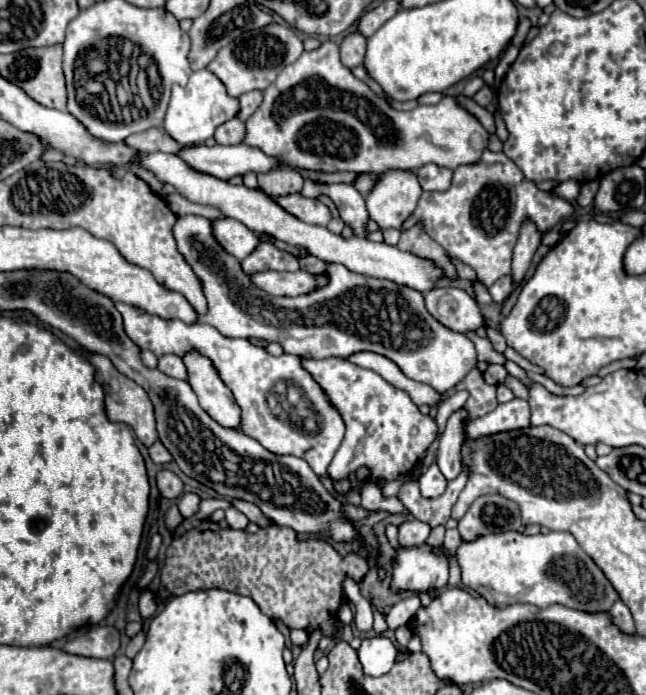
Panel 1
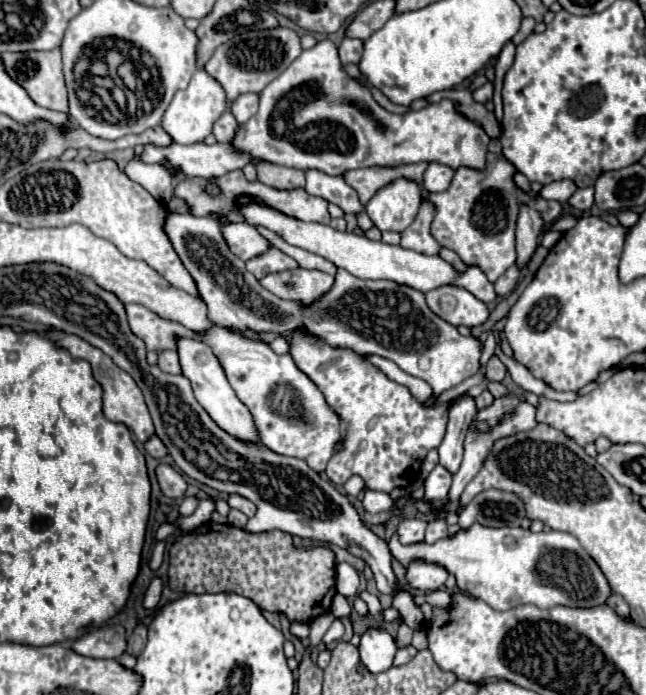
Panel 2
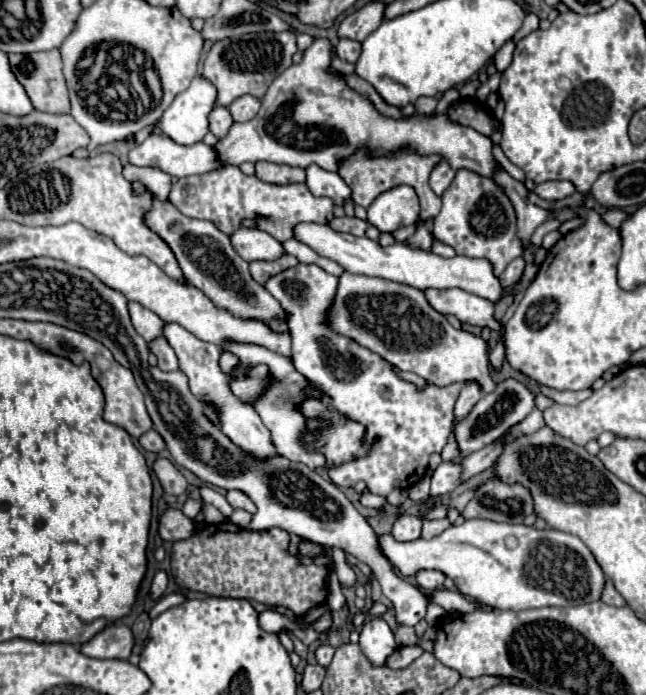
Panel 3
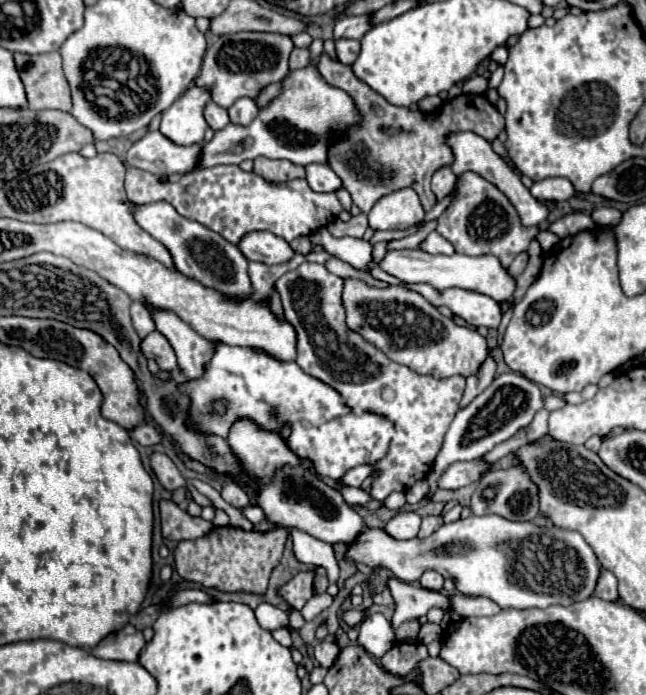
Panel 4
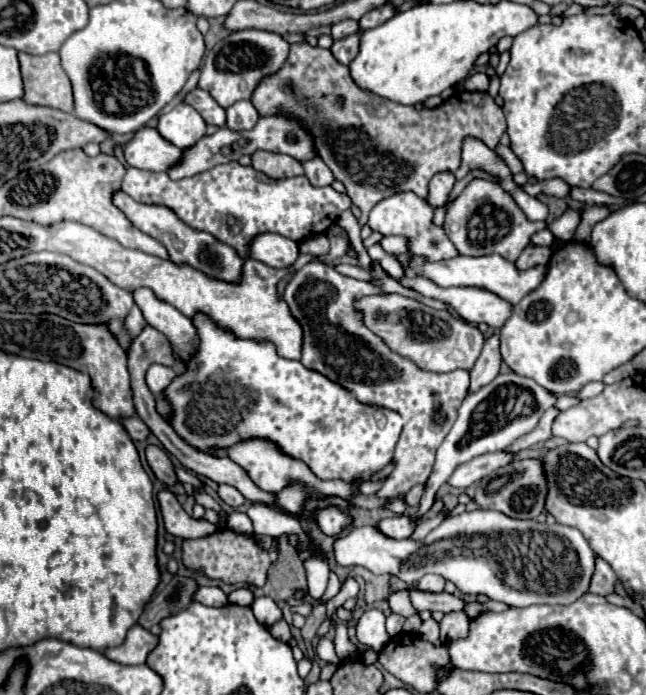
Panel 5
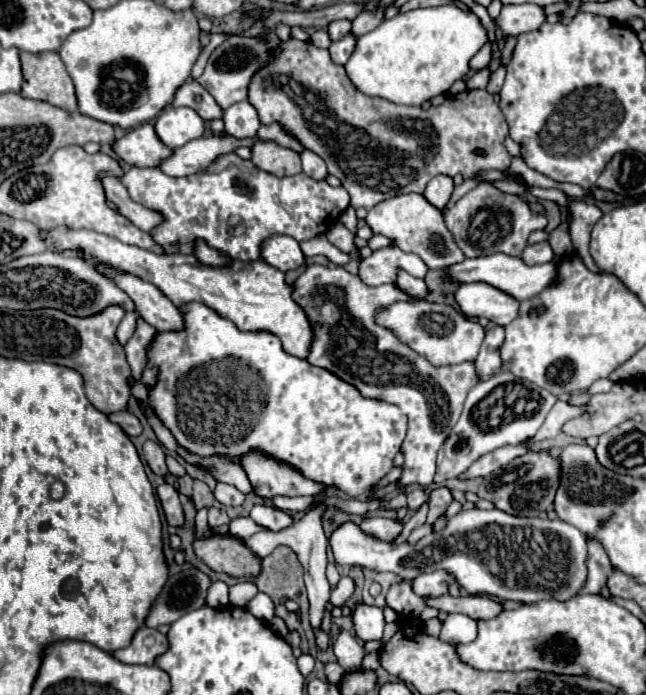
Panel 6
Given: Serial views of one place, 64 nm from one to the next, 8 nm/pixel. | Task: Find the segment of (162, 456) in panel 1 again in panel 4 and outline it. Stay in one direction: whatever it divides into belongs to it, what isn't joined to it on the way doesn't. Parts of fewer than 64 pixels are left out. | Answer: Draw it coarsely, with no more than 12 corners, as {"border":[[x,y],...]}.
{"border":[[152,424],[138,426],[132,438],[142,446],[162,444],[164,438]]}

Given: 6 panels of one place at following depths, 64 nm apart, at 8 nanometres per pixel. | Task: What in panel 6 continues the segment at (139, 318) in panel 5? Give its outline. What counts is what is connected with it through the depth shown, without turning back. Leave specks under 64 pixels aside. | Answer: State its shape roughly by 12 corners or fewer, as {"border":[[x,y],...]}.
{"border":[[136,310],[124,314],[118,324],[120,344],[130,340],[136,330],[136,320],[140,314]]}

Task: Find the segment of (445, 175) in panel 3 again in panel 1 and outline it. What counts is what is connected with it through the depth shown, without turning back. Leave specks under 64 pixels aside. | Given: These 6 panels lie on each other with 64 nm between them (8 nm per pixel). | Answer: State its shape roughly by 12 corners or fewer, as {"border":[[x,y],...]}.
{"border":[[436,164],[416,170],[422,190],[448,190],[452,170]]}

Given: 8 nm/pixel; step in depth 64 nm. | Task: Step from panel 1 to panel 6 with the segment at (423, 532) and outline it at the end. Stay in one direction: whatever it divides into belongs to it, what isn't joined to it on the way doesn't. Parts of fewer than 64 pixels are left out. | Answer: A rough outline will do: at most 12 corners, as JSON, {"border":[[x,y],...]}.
{"border":[[368,518],[362,530],[380,538],[396,540],[402,522],[390,518]]}

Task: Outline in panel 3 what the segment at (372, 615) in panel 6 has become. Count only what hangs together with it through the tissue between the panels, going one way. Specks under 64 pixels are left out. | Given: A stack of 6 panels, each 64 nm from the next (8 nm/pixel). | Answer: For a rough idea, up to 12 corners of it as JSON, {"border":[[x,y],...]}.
{"border":[[382,618],[360,632],[360,648],[372,666],[384,666],[396,650]]}

